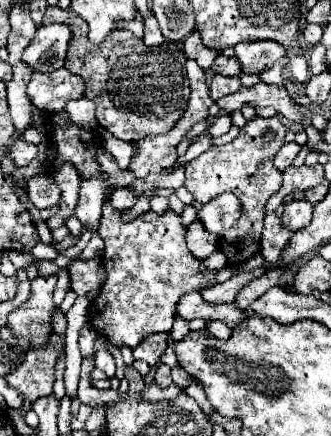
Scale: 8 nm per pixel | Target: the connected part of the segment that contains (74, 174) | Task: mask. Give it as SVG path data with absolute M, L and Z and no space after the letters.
M62 163L62 167L58 167L58 171L54 171L54 177L62 191L62 201L60 201L60 213L48 221L50 229L64 225L66 217L70 213L74 213L76 203L78 203L78 187L80 187L80 175L78 175L78 171L74 171L72 163Z

